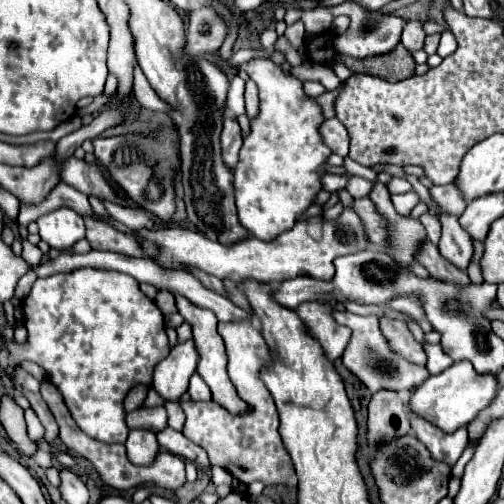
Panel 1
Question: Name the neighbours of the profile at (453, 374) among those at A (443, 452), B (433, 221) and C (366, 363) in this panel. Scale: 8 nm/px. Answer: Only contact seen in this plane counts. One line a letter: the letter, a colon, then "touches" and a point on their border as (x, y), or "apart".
A: touches (436, 425)
B: apart
C: touches (418, 385)

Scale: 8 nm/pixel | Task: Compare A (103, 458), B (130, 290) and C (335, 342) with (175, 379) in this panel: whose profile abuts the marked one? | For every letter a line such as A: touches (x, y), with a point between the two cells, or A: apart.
A: apart
B: touches (154, 368)
C: apart

